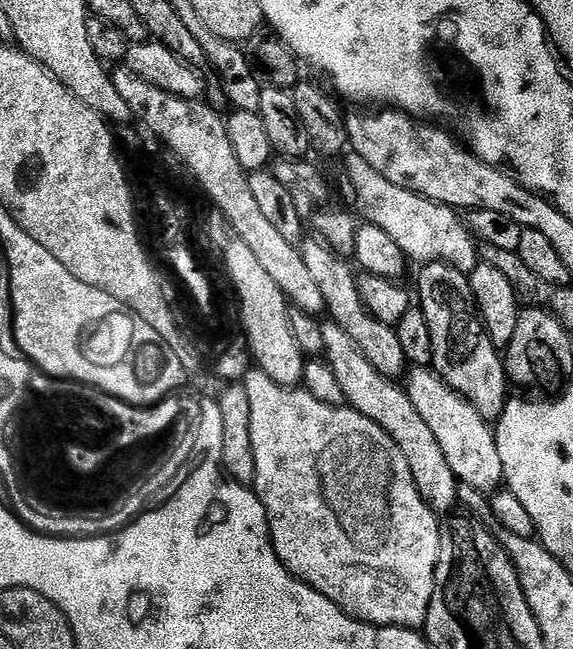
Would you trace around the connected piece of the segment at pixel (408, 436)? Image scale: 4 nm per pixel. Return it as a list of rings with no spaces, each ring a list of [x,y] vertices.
[[[325,323],[322,327],[322,342],[323,359],[342,388],[347,407],[370,418],[370,422],[378,422],[378,426],[382,426],[382,430],[386,430],[386,434],[398,442],[398,450],[402,450],[406,463],[410,465],[410,474],[414,474],[414,486],[418,486],[418,494],[422,494],[433,512],[451,513],[455,509],[452,507],[457,507],[461,485],[454,470],[450,470],[450,462],[446,462],[446,454],[442,454],[442,446],[438,446],[438,438],[434,438],[422,414],[414,410],[414,402],[410,402],[407,391],[403,387],[398,388],[391,377],[378,374],[378,370],[370,366],[362,350],[354,346],[354,340],[350,334],[346,334],[346,330],[342,330],[342,326]]]

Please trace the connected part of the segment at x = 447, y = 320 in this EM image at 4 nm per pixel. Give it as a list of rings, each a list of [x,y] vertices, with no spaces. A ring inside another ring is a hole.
[[[426,264],[419,269],[420,277],[416,280],[415,295],[419,300],[419,308],[426,314],[426,326],[430,326],[430,342],[434,346],[432,368],[436,375],[442,377],[453,390],[474,408],[487,422],[495,422],[504,413],[504,407],[510,399],[510,381],[505,361],[501,353],[490,342],[484,330],[484,322],[476,311],[476,299],[468,276],[454,270],[449,264]]]

